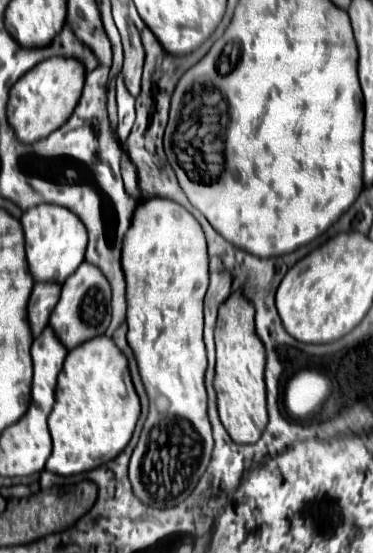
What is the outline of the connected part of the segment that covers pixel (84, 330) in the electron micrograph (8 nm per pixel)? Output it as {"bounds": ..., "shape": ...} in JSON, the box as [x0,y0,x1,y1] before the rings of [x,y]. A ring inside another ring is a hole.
{"bounds":[49,261,111,349],"shape":[[[83,261],[79,269],[63,283],[61,299],[51,313],[49,325],[55,329],[61,343],[67,349],[73,349],[97,335],[103,335],[109,327],[109,321],[111,321],[111,285],[95,265]],[[107,291],[109,291],[109,301],[107,301]]]}

